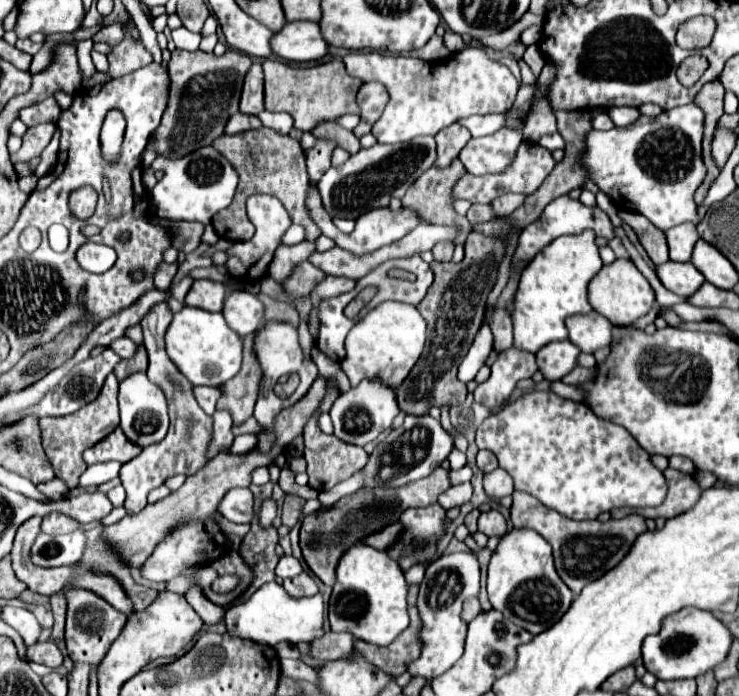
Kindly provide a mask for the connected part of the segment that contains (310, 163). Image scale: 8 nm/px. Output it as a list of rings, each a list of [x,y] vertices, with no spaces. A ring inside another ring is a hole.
[[[317,139],[317,143],[305,151],[307,171],[311,177],[311,183],[317,183],[323,177],[323,173],[331,167],[331,155],[333,155],[335,147],[337,145],[333,145],[333,141]]]

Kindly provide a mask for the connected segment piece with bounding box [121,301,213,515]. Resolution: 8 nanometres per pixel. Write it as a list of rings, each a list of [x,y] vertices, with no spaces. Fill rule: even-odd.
[[[165,301],[153,305],[149,309],[149,313],[141,319],[141,327],[143,327],[143,345],[149,353],[149,369],[147,375],[153,383],[157,383],[167,397],[169,403],[169,417],[171,417],[171,427],[169,433],[163,441],[159,441],[157,445],[149,445],[149,449],[143,449],[135,459],[131,459],[129,463],[125,463],[121,467],[121,481],[127,493],[127,499],[123,503],[123,507],[127,509],[127,515],[135,515],[139,513],[145,505],[147,505],[147,493],[159,485],[163,485],[163,481],[167,477],[173,475],[193,475],[195,471],[199,471],[205,463],[205,451],[207,445],[211,441],[211,431],[213,431],[213,419],[207,417],[203,413],[203,409],[197,405],[195,397],[193,397],[193,385],[177,371],[177,367],[173,365],[173,361],[169,361],[167,351],[165,351],[165,329],[171,323],[171,309]]]

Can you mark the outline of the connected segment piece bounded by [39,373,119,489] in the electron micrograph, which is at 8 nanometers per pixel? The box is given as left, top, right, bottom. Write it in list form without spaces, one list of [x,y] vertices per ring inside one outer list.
[[[111,373],[105,379],[105,385],[95,401],[79,409],[77,413],[65,415],[65,417],[41,417],[39,425],[43,431],[43,449],[49,453],[49,463],[53,465],[55,477],[67,483],[69,489],[75,489],[79,485],[79,477],[85,471],[85,461],[83,461],[83,451],[87,447],[93,447],[99,443],[103,437],[107,437],[117,425],[119,425],[119,409],[117,409],[117,377]]]

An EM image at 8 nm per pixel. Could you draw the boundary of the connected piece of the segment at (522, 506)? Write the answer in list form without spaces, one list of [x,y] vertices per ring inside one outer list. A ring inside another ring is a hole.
[[[523,491],[513,493],[513,507],[511,507],[511,521],[515,527],[531,527],[539,535],[545,537],[545,541],[553,547],[553,557],[555,557],[555,569],[563,583],[579,595],[581,589],[605,575],[609,569],[613,569],[631,549],[633,541],[647,531],[645,519],[639,515],[629,515],[619,521],[609,519],[607,523],[601,523],[597,519],[593,521],[575,521],[569,517],[563,517],[561,513],[547,509],[541,505],[535,497]]]

